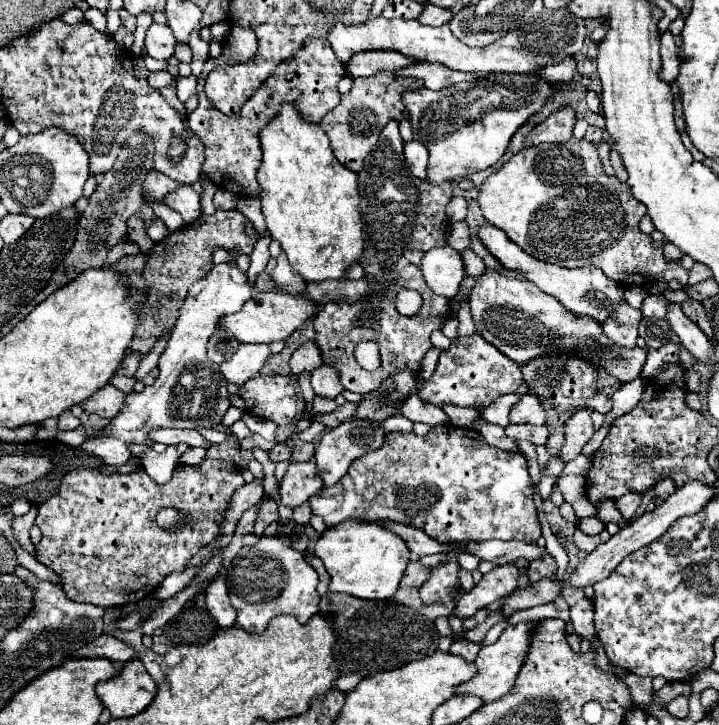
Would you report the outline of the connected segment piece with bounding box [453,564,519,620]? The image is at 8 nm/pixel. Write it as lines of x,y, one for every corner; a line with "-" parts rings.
503,564
493,568
489,574
481,578
481,582
471,592
461,596
453,614
463,620
473,616
479,608
509,596
519,586
517,578
519,578
519,570
515,568
515,564

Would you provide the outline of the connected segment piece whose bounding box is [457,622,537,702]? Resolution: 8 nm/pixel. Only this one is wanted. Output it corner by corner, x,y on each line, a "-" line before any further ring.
521,622
521,624
513,624
513,626
507,626
507,630
501,634
501,638
491,644
491,646
483,646
475,664
479,668
477,676
465,684
461,684
457,688
457,694
475,694
479,698
483,698
485,702
493,702
493,700
499,700
501,696
505,696
513,684
515,684
515,678
521,670
521,666
525,664
525,656
529,652
529,638
531,638
531,632
535,630
537,622

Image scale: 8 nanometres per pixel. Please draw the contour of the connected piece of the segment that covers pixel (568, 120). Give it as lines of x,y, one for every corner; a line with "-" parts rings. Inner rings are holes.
571,108
553,112
543,124
533,128
533,132
527,136
527,146
537,146
541,142
561,144
573,136
571,134
573,126
575,126
575,112

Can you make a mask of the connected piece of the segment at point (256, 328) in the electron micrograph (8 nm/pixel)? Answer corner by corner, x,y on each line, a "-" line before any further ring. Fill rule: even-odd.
259,292
259,298
251,298
237,314
229,314
221,318
221,324
227,332
231,332
239,342
253,344
271,344
277,340
289,338
297,326
303,326
305,320
313,318
317,312
317,304
313,300
301,296
289,296
281,292

